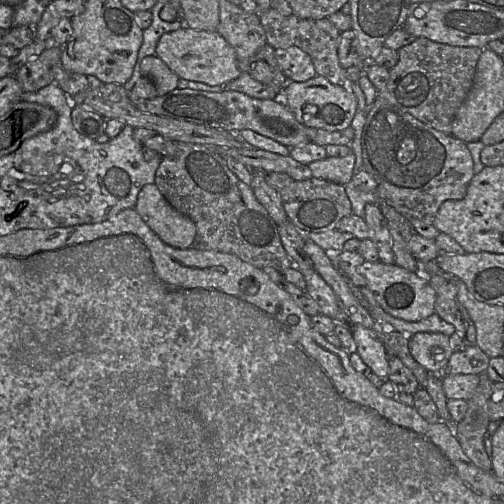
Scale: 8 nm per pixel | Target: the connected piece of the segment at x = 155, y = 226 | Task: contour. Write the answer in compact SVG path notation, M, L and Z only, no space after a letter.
M147 184L141 189L134 208L164 243L178 249L192 246L195 223L175 210L155 184Z

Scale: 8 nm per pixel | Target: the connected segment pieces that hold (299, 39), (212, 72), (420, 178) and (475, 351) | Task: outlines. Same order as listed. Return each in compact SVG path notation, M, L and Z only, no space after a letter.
M269 9L266 13L259 16L259 19L265 31L268 45L274 49L284 49L291 46L300 48L311 58L316 75L323 76L332 84L349 90L349 81L345 70L339 63L337 53L341 32L327 18L307 20L293 14L283 16L276 10Z
M185 24L182 28L161 36L156 56L179 78L209 86L225 85L242 73L233 47L218 32L196 31Z
M375 99L369 107L366 105L365 113L360 142L362 169L376 181L378 195L388 205L407 219L431 222L443 202L460 200L466 195L467 187L475 175L466 142L433 129L380 99Z
M465 345L450 355L443 376L455 374L485 374L490 358L476 345Z

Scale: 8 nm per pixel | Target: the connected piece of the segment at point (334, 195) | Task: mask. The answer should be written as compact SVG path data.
M318 178L304 181L293 181L289 186L278 191L287 220L298 231L321 233L334 230L337 223L352 214L351 203L344 186Z

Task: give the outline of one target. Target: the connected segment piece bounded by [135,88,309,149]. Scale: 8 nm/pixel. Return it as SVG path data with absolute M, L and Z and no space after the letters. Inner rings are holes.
M176 88L162 97L157 96L152 100L140 101L135 106L142 113L162 116L209 129L221 129L235 133L242 130L252 130L289 149L309 142L306 135L307 127L296 120L293 112L281 98L257 99L235 91L216 93Z

